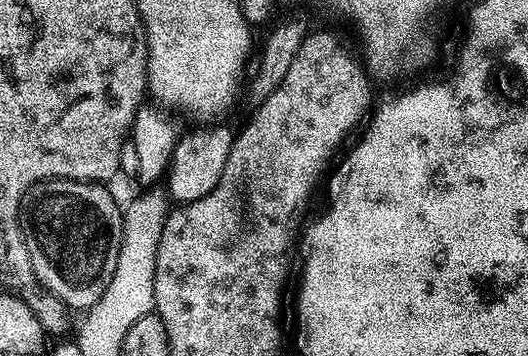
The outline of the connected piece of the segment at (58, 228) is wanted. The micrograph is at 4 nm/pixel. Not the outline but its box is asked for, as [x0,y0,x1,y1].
[23,180,124,310]

